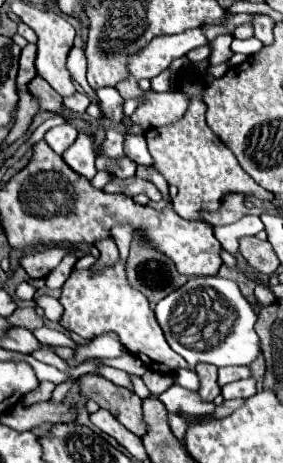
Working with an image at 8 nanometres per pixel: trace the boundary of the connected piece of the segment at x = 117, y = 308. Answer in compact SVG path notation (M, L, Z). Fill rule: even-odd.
M119 224L111 228L111 238L115 238L115 244L119 248L119 262L113 266L107 266L103 270L73 270L67 282L63 284L59 302L63 306L63 316L59 324L69 330L79 334L85 340L93 340L101 334L113 332L117 334L119 342L127 346L127 352L135 354L137 358L143 360L143 364L151 370L161 370L167 374L173 374L179 368L189 368L187 362L171 350L167 344L163 330L159 328L153 310L149 308L149 302L139 290L131 288L127 284L125 276L125 262L129 256L129 244L133 240L133 228L131 224ZM91 282L91 284L89 284Z

